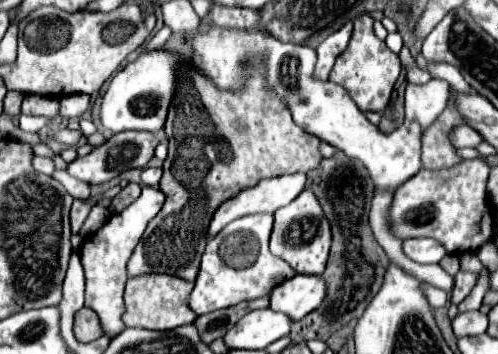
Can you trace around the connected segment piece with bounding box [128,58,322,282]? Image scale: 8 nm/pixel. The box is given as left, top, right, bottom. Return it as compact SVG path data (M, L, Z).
M260 58L254 60L254 68L248 74L248 80L240 92L222 92L216 90L210 80L202 74L188 72L180 78L176 92L180 92L180 100L174 100L166 120L166 136L170 140L168 158L164 160L164 174L160 180L160 190L166 196L162 210L150 220L144 236L134 248L128 260L128 276L140 274L170 274L184 278L188 282L196 280L200 268L200 256L206 246L208 224L216 208L236 196L240 190L256 186L262 178L274 178L280 174L294 172L310 172L318 168L322 162L320 142L314 142L314 136L304 132L290 120L290 112L286 106L268 92L264 80L264 62Z

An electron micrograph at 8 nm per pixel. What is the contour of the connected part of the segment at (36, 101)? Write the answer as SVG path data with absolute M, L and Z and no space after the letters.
M24 96L22 114L30 114L30 116L58 116L60 114L60 98L54 96Z

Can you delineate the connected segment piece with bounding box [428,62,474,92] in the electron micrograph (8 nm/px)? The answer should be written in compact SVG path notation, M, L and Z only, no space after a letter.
M428 62L428 72L432 74L432 78L442 78L446 80L450 86L454 86L456 90L462 90L462 92L474 92L466 80L462 80L462 74L458 72L458 68L454 68L452 64L430 64Z

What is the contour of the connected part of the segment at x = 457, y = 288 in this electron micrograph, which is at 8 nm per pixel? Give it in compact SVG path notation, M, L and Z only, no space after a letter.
M458 272L456 278L454 278L454 290L452 290L450 302L460 304L470 294L474 284L476 284L476 274L474 272Z

